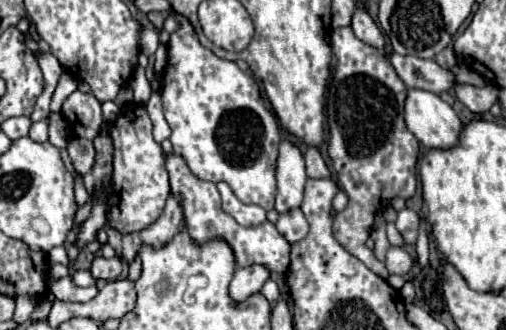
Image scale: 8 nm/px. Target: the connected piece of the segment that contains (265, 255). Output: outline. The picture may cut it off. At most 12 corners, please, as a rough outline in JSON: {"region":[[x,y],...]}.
{"region":[[165,154],[171,194],[197,246],[225,240],[235,264],[287,272],[291,244],[265,222],[237,224],[217,186]]}

